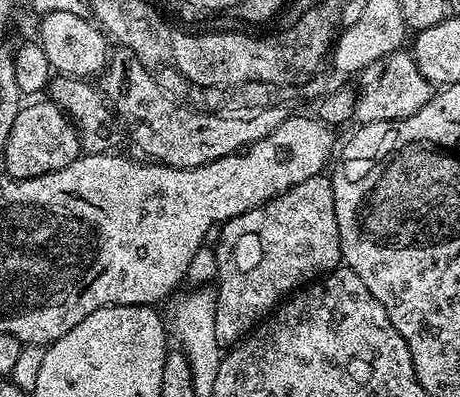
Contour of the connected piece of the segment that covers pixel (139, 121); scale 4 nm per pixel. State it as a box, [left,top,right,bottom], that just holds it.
[101,51,288,168]

